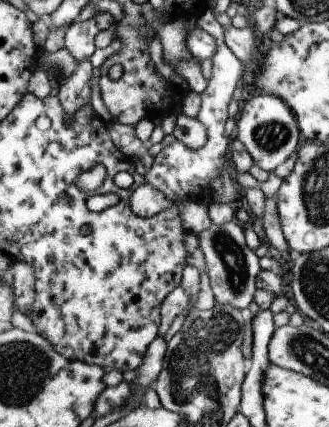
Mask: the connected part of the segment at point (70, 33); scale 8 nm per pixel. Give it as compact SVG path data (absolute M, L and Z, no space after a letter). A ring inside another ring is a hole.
M94 17L82 22L73 22L65 32L64 47L73 53L77 61L90 59L95 53L95 38L99 35L100 29Z

